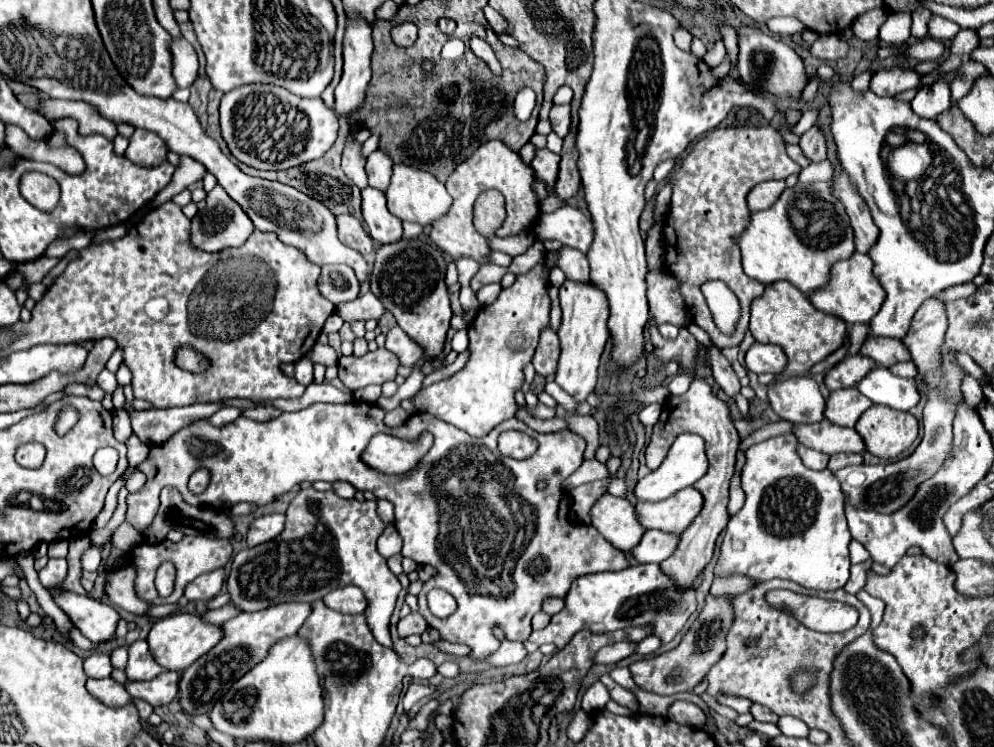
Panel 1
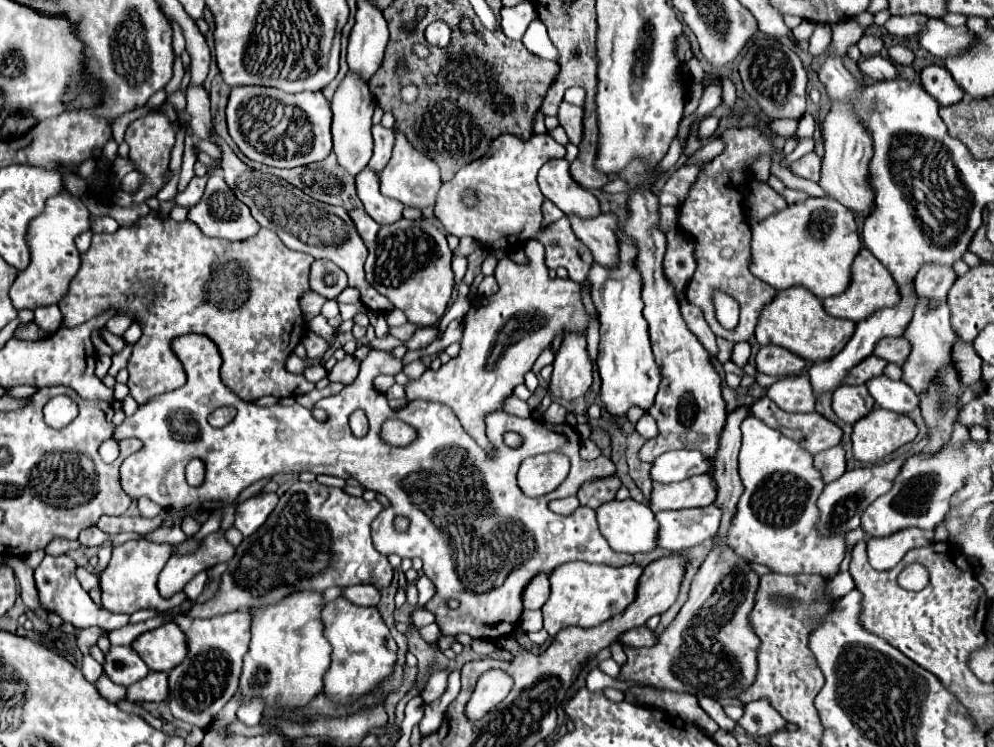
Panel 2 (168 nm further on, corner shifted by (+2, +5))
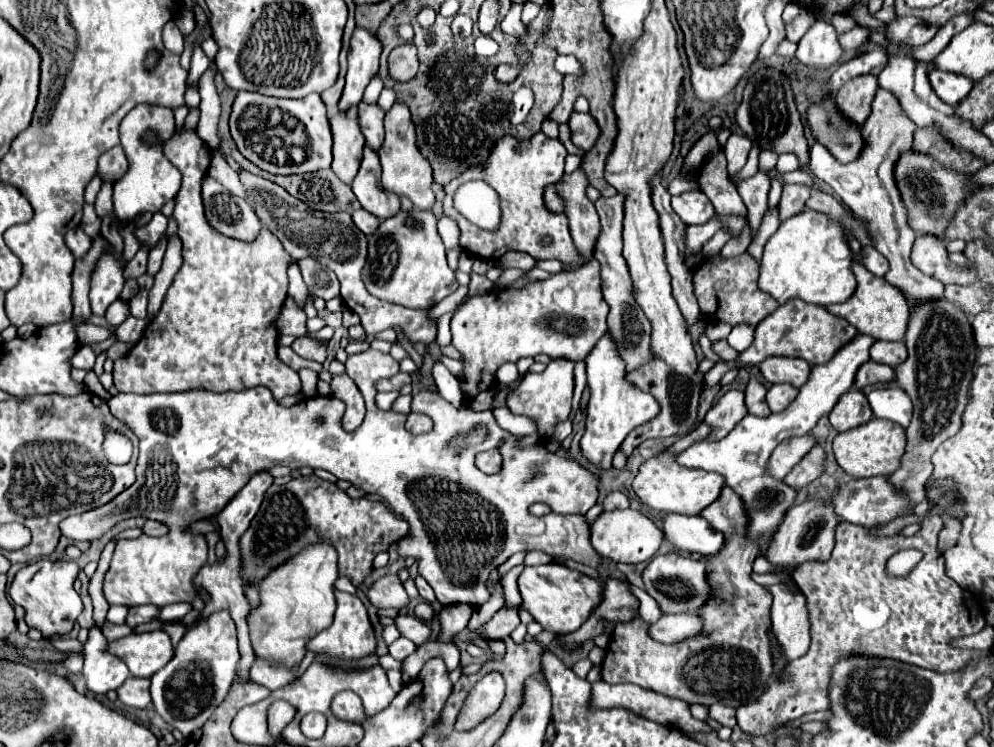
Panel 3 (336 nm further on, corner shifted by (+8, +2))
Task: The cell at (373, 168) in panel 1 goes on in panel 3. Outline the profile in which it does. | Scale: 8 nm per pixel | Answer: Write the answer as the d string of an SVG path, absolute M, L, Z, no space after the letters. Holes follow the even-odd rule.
M359 104L359 122L361 122L361 132L365 136L367 146L371 146L371 150L379 150L379 146L383 146L383 118L385 112L375 104Z

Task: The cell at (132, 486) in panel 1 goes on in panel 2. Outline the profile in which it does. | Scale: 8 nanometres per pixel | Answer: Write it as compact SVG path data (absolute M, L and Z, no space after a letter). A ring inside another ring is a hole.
M141 497L137 500L138 509L140 514L146 518L154 518L157 516L160 511L161 507L149 500L146 497Z

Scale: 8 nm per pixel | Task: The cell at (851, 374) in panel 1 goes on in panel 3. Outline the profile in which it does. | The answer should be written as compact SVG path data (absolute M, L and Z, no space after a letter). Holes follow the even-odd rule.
M873 360L865 362L855 376L855 388L865 388L869 384L877 384L877 382L893 382L895 380L895 372L891 366L885 364L877 364Z

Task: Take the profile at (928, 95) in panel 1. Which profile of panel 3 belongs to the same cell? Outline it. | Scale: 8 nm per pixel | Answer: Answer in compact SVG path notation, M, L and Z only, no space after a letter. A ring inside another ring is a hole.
M933 70L929 74L929 82L931 82L935 94L951 106L959 104L969 94L969 90L973 88L973 82L969 78L959 76L959 74L951 74L951 72L947 74L941 70Z

